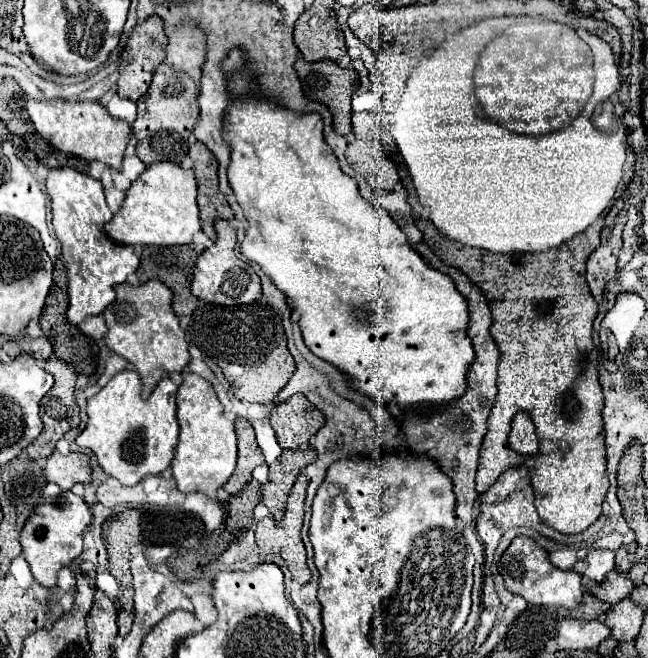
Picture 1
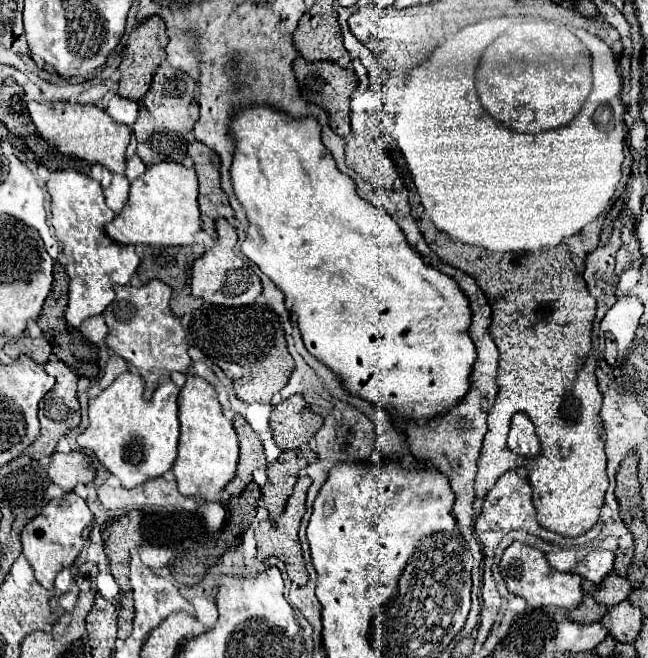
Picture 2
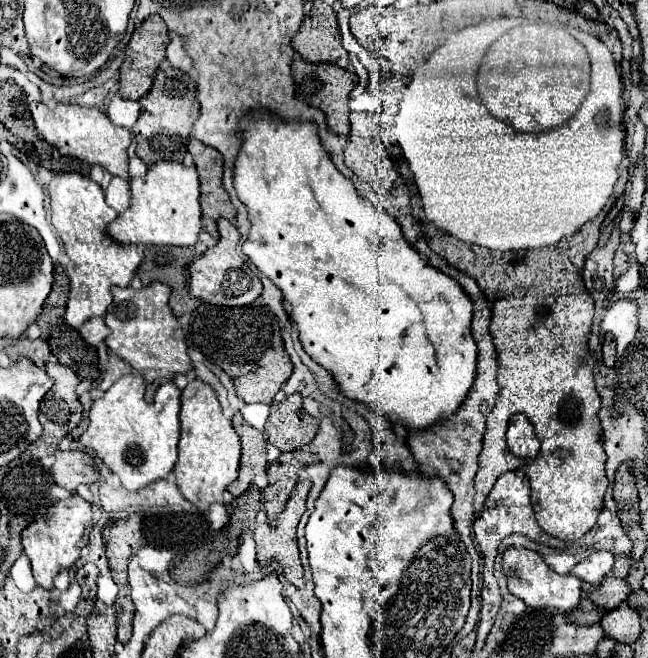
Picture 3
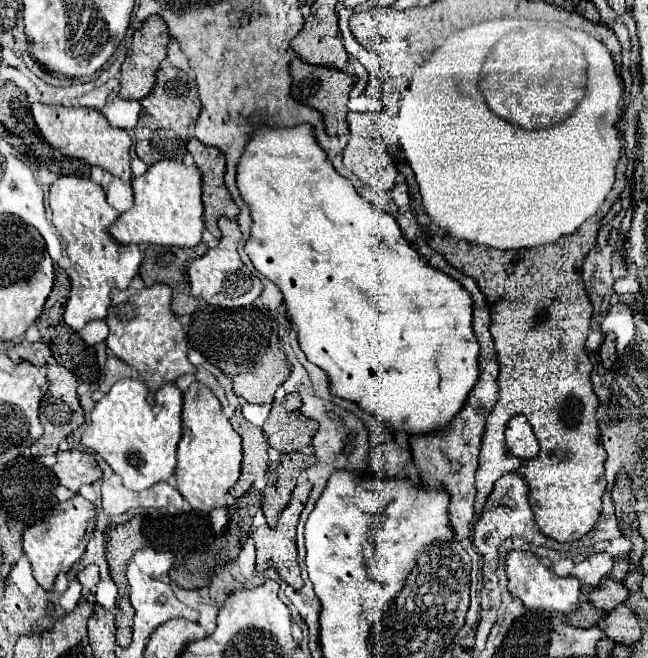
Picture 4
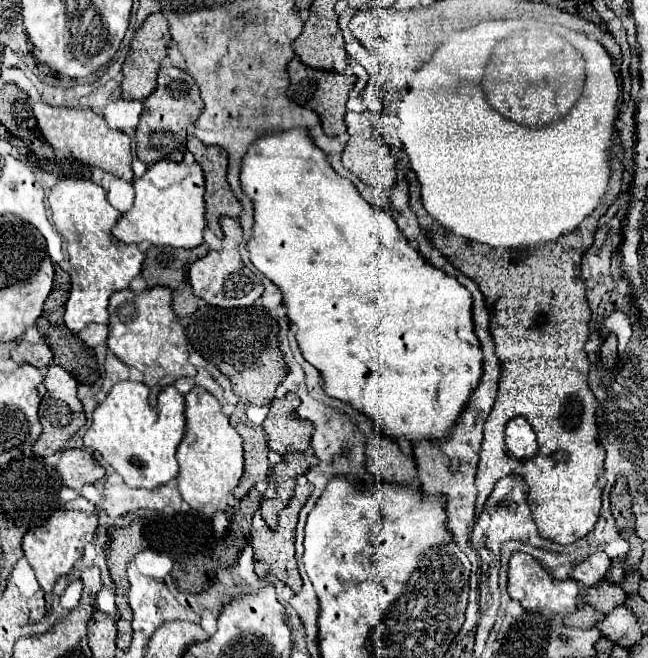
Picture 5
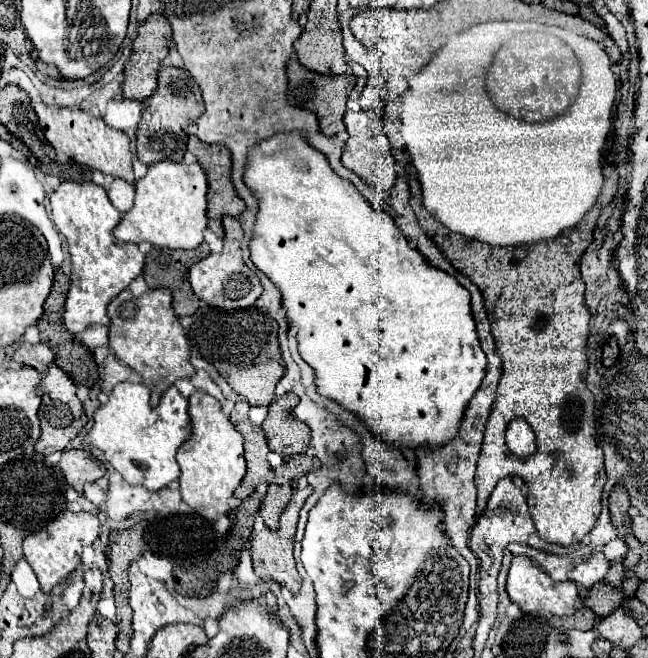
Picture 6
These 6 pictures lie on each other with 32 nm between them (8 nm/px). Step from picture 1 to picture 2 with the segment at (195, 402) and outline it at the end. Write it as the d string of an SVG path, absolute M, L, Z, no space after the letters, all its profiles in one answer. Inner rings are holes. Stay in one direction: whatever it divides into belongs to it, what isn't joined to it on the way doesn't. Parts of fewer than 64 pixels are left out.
M188 376L186 386L180 390L178 406L180 406L178 414L180 442L178 442L178 458L172 468L178 490L184 496L196 496L206 502L218 502L222 498L224 486L236 476L240 450L234 426L230 420L224 418L214 388L198 376Z

